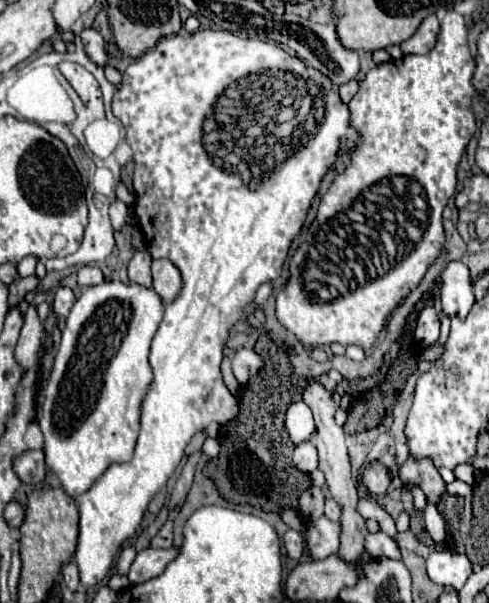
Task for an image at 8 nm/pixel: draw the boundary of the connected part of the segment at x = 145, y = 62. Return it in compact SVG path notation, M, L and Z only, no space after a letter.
M204 29L204 31L194 31L186 37L172 35L172 37L160 39L154 49L146 51L142 57L138 57L134 63L130 63L126 67L126 71L122 73L120 89L114 93L114 99L112 99L112 113L126 127L126 141L130 143L130 147L134 151L134 195L136 195L134 213L136 213L140 229L146 237L146 247L148 247L152 257L166 257L180 269L182 279L184 279L184 287L178 293L178 297L170 305L166 305L164 319L162 319L160 329L158 329L158 333L152 341L150 369L154 373L154 379L152 379L148 393L144 395L144 401L142 401L140 435L138 435L134 457L128 463L112 463L94 481L94 485L86 493L80 495L80 501L78 501L80 537L78 537L78 547L76 547L74 559L78 561L80 581L82 581L84 587L96 585L98 581L102 581L108 575L112 561L116 559L122 543L136 533L136 527L142 523L142 515L144 515L150 499L160 489L166 487L166 481L176 471L178 463L184 457L184 449L194 439L194 435L198 431L202 431L204 427L208 427L212 421L228 423L230 419L236 417L238 399L228 391L224 377L220 373L222 349L224 349L224 343L228 339L228 331L242 317L242 309L248 303L254 301L258 287L262 283L268 283L268 281L274 281L274 279L280 277L280 273L284 269L284 261L286 261L288 251L290 251L290 243L298 237L298 233L300 233L300 229L306 221L306 215L312 207L312 201L318 193L320 181L328 173L328 169L334 165L334 161L338 159L340 149L352 151L352 149L356 149L356 145L360 145L360 133L356 133L356 129L352 129L352 125L350 125L350 109L348 109L346 103L340 101L338 91L334 91L332 81L328 81L328 77L324 77L324 73L304 65L304 61L286 53L282 47L278 47L274 43L266 43L266 41L250 39L250 37L240 37L240 35L234 35L230 31L222 31L222 29L216 29L216 31Z

